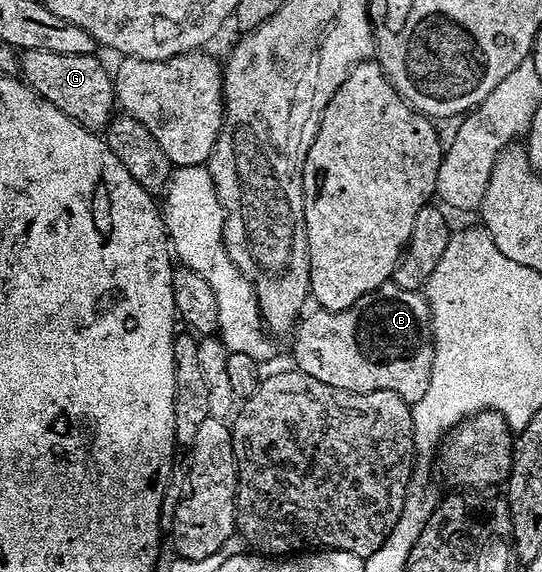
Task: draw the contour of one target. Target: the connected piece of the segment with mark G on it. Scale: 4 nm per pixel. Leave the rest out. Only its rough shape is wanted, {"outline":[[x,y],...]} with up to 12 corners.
{"outline":[[96,54],[19,55],[28,87],[100,132],[118,103]]}

